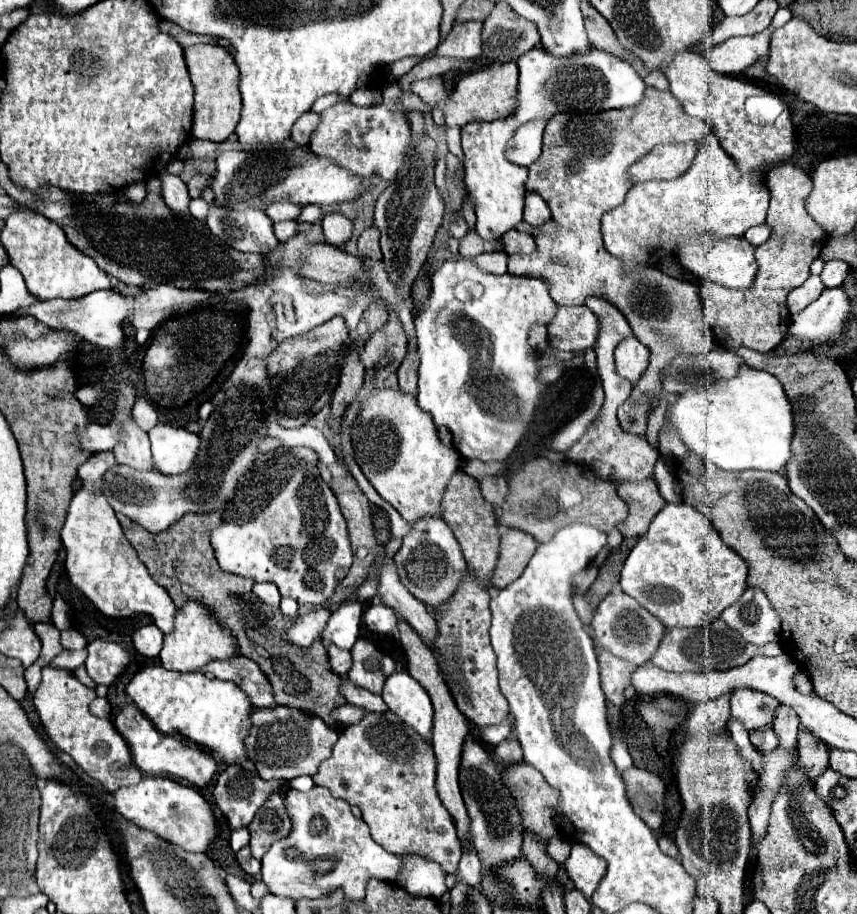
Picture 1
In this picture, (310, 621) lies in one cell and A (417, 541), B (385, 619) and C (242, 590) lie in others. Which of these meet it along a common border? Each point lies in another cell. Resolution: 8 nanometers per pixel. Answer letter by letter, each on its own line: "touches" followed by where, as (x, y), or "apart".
A: apart
B: apart
C: touches (296, 645)

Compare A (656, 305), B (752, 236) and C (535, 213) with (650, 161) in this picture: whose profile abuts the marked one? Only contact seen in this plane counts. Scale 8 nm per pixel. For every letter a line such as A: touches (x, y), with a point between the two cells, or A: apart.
A: touches (651, 150)
B: apart
C: apart

